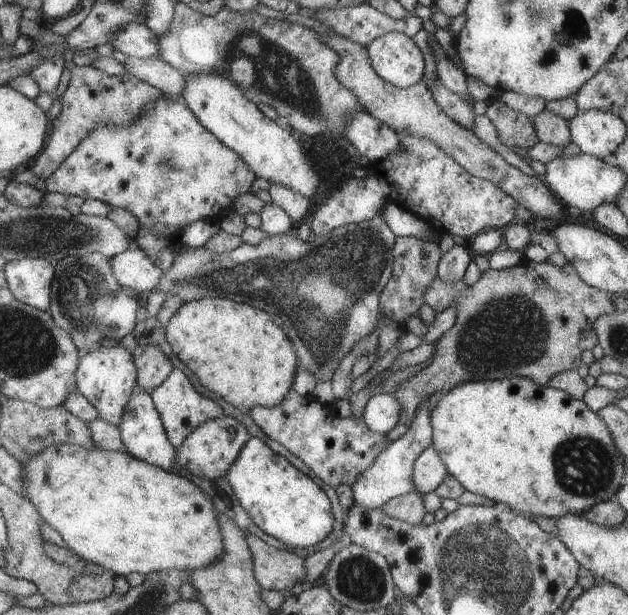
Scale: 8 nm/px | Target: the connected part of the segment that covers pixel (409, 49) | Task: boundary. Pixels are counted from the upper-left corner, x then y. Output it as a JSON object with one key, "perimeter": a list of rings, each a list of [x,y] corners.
{"perimeter":[[[387,32],[377,35],[365,46],[371,67],[381,79],[398,88],[421,81],[424,57],[410,37]]]}

